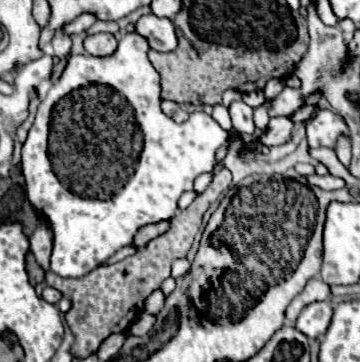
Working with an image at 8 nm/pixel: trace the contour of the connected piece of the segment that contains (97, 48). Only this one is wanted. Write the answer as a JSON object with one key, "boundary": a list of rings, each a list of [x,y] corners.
{"boundary":[[[97,33],[97,35],[89,35],[85,39],[85,49],[89,55],[111,55],[117,49],[117,39],[109,33]]]}

